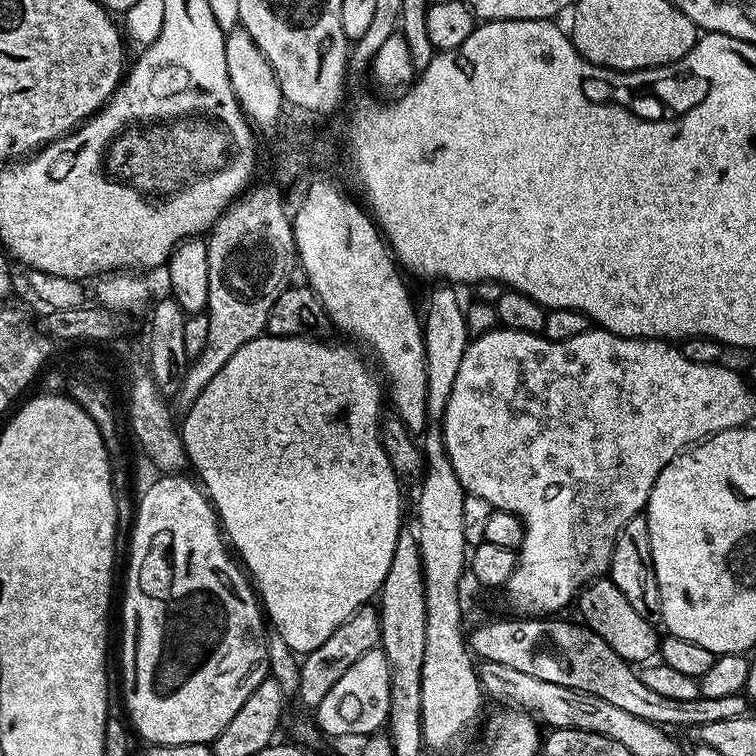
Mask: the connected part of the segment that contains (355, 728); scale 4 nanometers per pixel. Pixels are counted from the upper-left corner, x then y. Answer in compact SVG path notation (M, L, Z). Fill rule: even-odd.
M383 658L372 659L354 662L354 666L350 666L350 670L330 686L330 694L326 694L314 709L315 727L320 727L328 738L367 738L385 725L390 710L390 670Z

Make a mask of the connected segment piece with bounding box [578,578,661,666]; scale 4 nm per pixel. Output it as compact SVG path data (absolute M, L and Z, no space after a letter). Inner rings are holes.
M597 578L591 581L579 593L579 604L580 612L584 615L583 623L598 633L608 643L610 650L614 650L614 654L618 654L623 660L640 666L657 655L661 641L661 637L656 636L657 625L642 618L642 614L638 614L638 610L634 610L634 606L626 602L626 594L622 594L622 590L618 590L618 586L614 586L611 579Z

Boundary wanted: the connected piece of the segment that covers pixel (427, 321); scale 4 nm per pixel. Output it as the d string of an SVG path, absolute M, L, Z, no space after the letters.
M438 284L428 300L422 318L424 353L427 358L427 414L429 419L440 420L445 414L446 402L458 376L462 355L468 348L470 333L466 326L464 308L456 294L457 289L448 284Z

